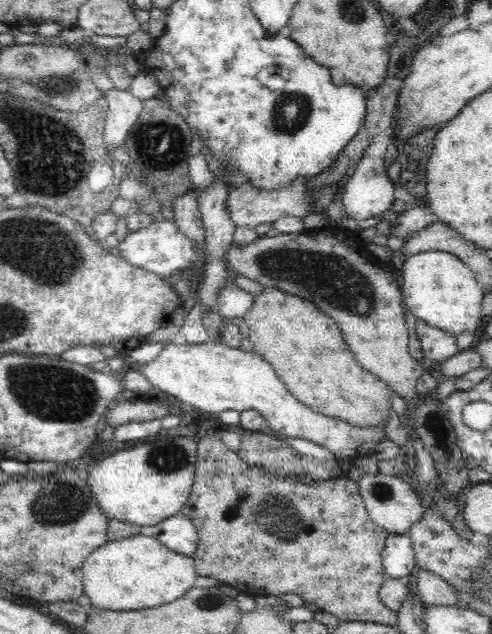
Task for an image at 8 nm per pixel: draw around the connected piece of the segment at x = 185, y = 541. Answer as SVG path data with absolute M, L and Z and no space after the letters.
M182 511L153 525L149 534L154 536L166 548L185 557L194 557L198 537L196 526Z

